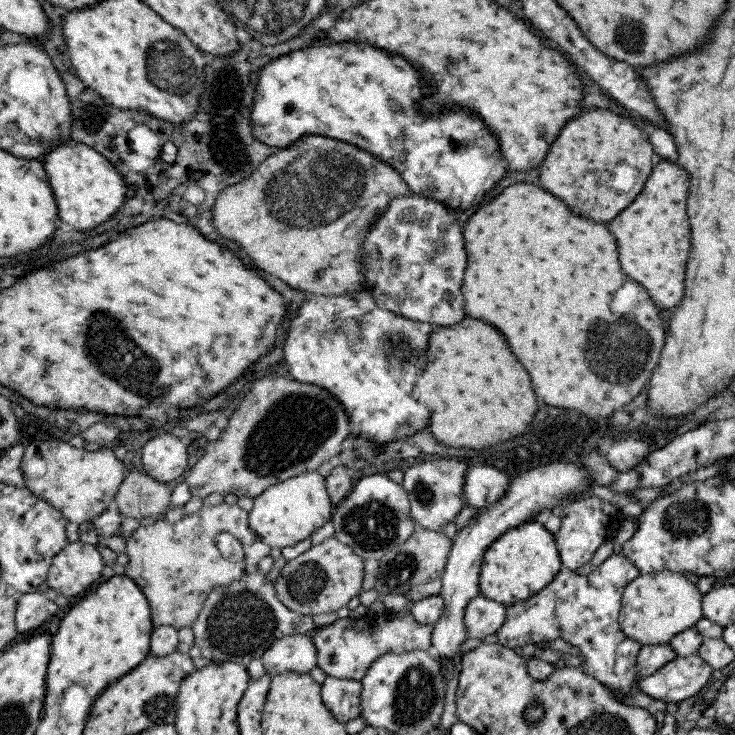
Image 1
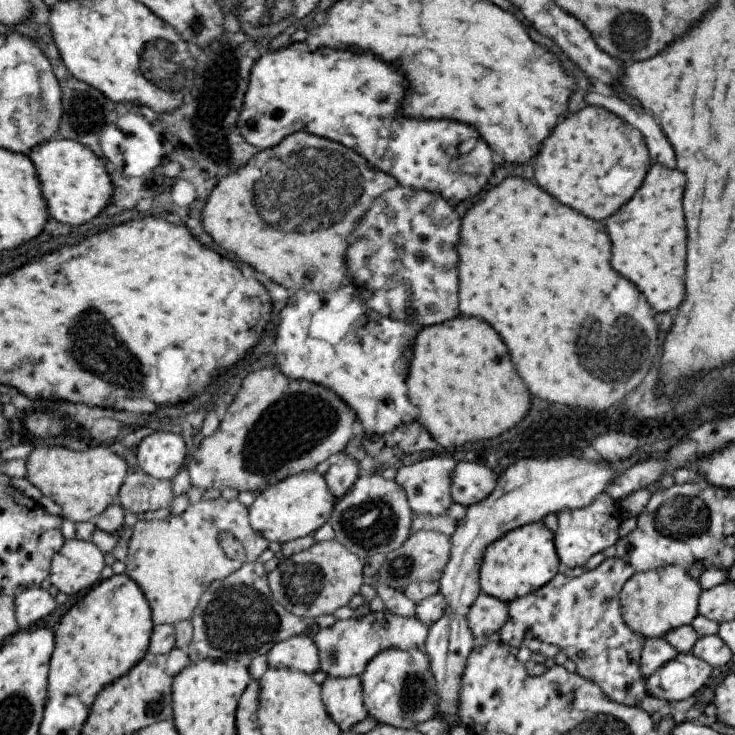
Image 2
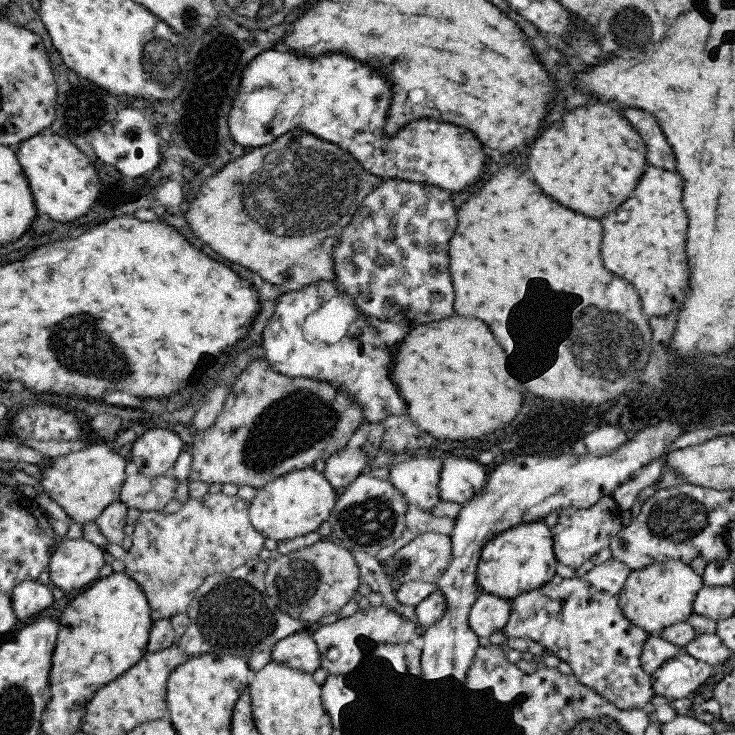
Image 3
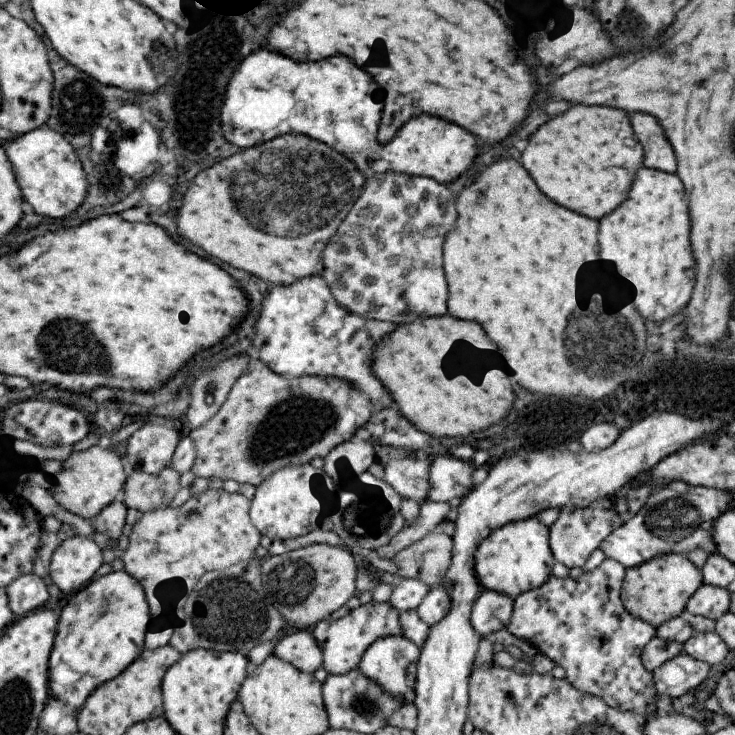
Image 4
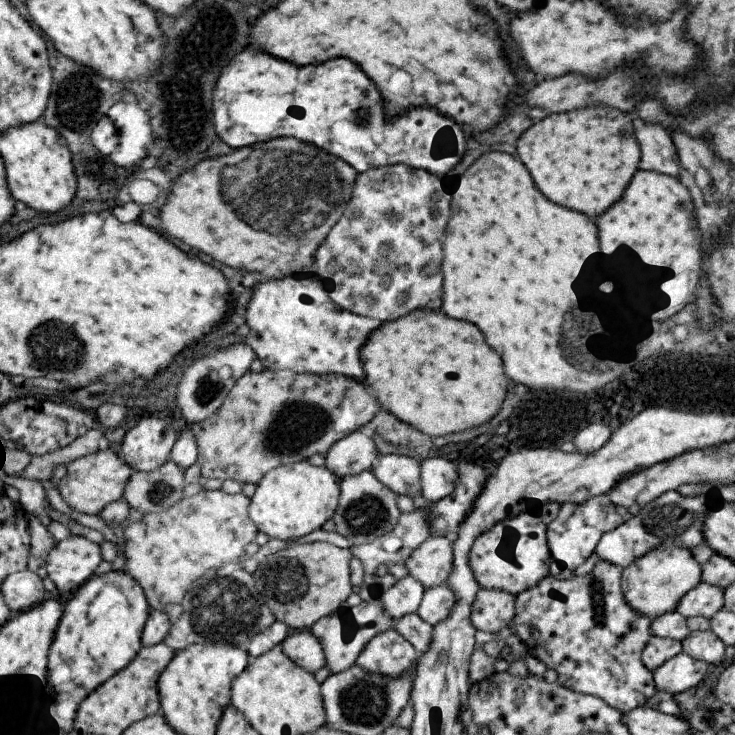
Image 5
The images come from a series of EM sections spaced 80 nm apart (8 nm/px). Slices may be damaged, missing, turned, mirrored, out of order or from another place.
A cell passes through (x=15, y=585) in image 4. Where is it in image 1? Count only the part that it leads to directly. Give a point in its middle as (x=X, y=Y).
(x=34, y=610)

